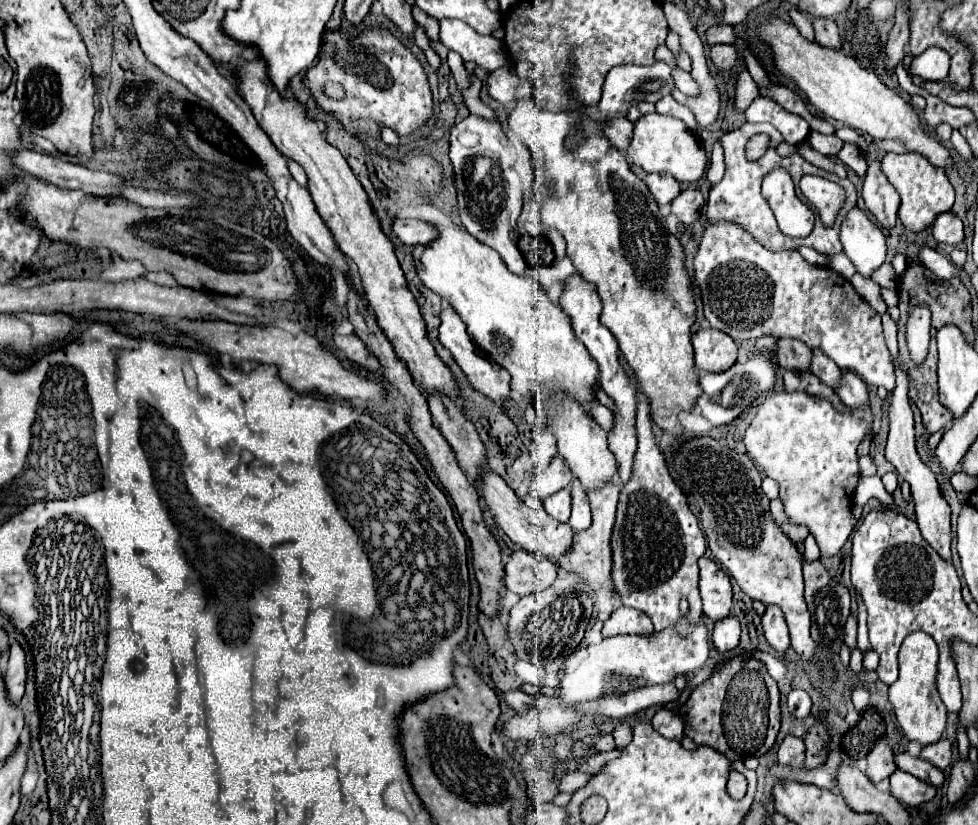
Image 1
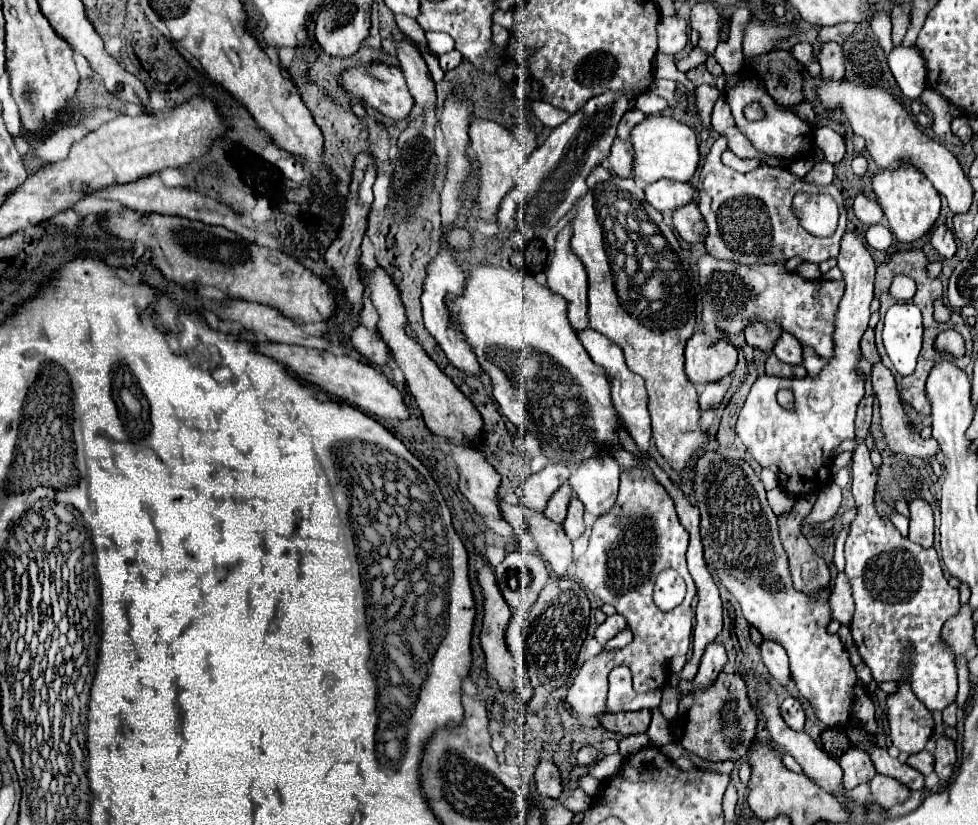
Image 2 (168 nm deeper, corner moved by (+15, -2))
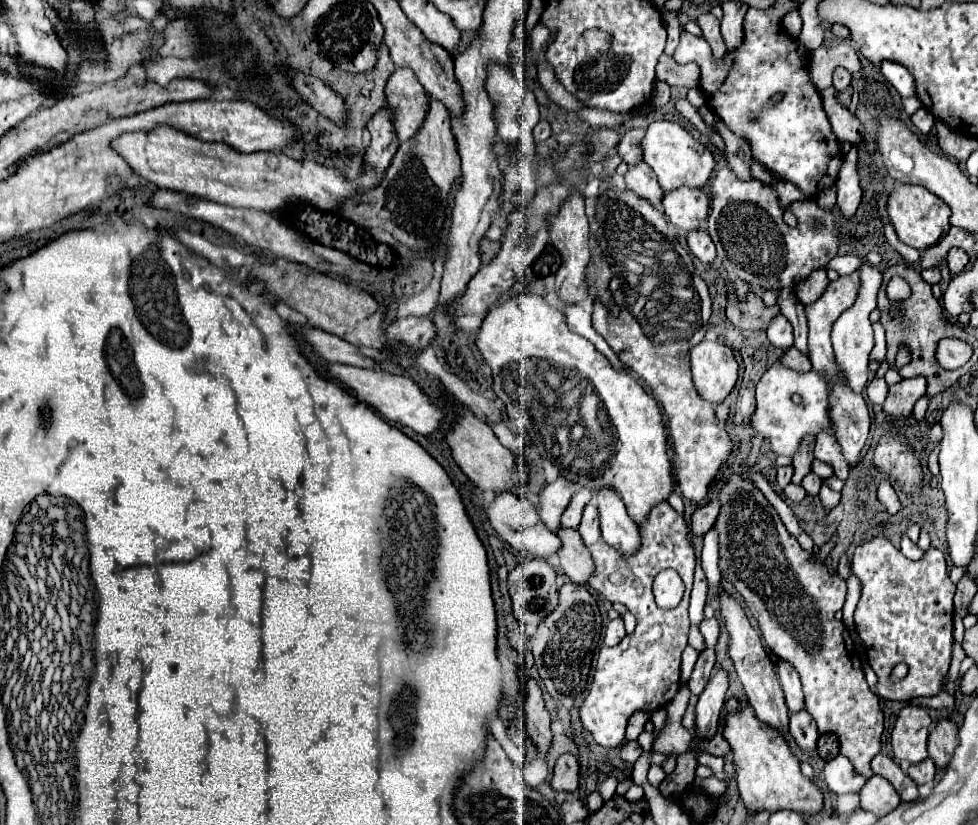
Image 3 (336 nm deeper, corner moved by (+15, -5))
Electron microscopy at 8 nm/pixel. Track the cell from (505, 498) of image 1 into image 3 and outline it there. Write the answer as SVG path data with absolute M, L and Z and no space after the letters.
M560 527L556 535L562 541L562 547L558 549L558 557L560 557L560 567L564 575L572 583L586 583L586 579L592 575L592 569L594 569L590 551L580 541L580 535L576 533L576 529Z

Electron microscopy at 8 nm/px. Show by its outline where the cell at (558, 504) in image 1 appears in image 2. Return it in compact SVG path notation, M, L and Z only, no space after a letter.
M562 486L548 502L546 510L544 510L544 516L562 524L564 518L566 518L566 512L568 512L568 502L570 502L570 496L572 496L572 488L570 486Z

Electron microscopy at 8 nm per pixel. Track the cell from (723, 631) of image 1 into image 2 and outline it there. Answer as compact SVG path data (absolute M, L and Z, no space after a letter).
M712 642L704 656L702 656L702 662L700 662L700 670L694 678L694 684L696 688L708 688L712 686L712 682L718 678L718 674L724 670L728 658L726 658L726 650L722 644L718 642Z

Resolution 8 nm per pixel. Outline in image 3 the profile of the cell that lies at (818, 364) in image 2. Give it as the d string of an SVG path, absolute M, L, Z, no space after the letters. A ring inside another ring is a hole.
M720 167L714 171L712 179L708 181L708 187L712 195L712 205L706 225L716 245L718 257L722 259L722 269L728 273L730 279L738 277L760 289L780 287L778 305L784 317L794 327L794 347L800 353L808 355L808 327L804 317L804 305L794 299L792 285L806 279L810 271L822 269L838 253L840 231L834 211L822 209L814 199L794 201L788 205L788 211L798 217L798 225L790 227L784 223L786 209L782 209L776 189L768 183L762 183L760 179L742 181L734 175L730 167ZM814 221L824 223L824 229L814 231Z

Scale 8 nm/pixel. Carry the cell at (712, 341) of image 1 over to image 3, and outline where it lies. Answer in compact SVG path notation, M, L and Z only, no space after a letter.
M704 339L690 349L690 365L696 391L710 403L724 401L738 381L738 363L724 343Z

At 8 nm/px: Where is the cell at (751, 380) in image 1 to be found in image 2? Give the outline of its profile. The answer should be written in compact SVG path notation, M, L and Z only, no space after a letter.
M718 380L712 384L706 384L706 390L700 394L700 408L702 410L714 410L720 406L724 394L726 394L726 380Z

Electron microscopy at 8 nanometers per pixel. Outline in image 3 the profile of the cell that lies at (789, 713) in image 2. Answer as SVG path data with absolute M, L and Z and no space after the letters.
M804 709L790 713L790 733L802 751L812 751L816 747L818 729L812 715L808 715Z

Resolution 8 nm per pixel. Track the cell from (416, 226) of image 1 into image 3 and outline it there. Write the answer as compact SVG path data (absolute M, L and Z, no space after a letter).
M480 239L480 259L482 263L488 263L500 249L500 243L498 241L490 241L490 239Z

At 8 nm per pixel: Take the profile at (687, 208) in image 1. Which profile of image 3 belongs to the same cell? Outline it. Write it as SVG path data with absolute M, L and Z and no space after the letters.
M704 229L688 231L686 243L688 243L690 251L692 251L702 263L712 263L712 261L714 261L716 249L714 249L714 243L712 243L710 235L708 235Z

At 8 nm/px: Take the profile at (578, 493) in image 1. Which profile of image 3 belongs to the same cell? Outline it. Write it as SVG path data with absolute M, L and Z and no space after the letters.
M590 501L586 507L584 507L584 513L582 513L582 521L578 525L578 533L584 541L586 547L594 545L596 541L600 541L600 523L598 523L598 513L596 513L596 505Z

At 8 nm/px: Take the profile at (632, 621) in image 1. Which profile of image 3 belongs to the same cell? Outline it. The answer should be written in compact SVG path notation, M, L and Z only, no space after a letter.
M616 617L612 619L608 625L606 625L606 633L604 633L604 643L606 645L618 645L622 639L624 639L624 621L622 617Z

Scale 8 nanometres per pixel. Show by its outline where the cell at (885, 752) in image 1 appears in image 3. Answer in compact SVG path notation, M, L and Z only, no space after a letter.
M838 755L832 761L826 763L824 767L824 779L830 787L830 791L834 791L836 795L842 793L852 793L852 791L860 791L862 785L866 783L866 777L858 775L850 763L848 757Z

